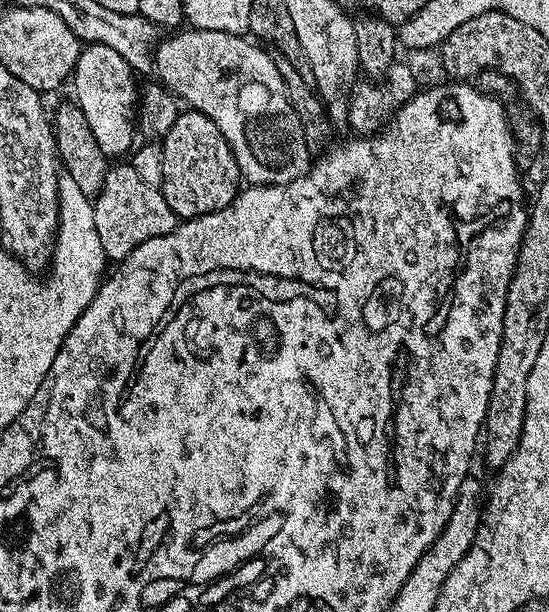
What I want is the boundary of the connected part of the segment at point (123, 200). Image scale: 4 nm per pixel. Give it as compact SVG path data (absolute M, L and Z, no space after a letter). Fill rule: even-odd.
M109 165L106 180L94 199L93 210L105 256L113 263L123 262L134 248L138 248L138 244L169 234L178 225L177 216L170 204L166 204L163 193L153 186L132 166Z

